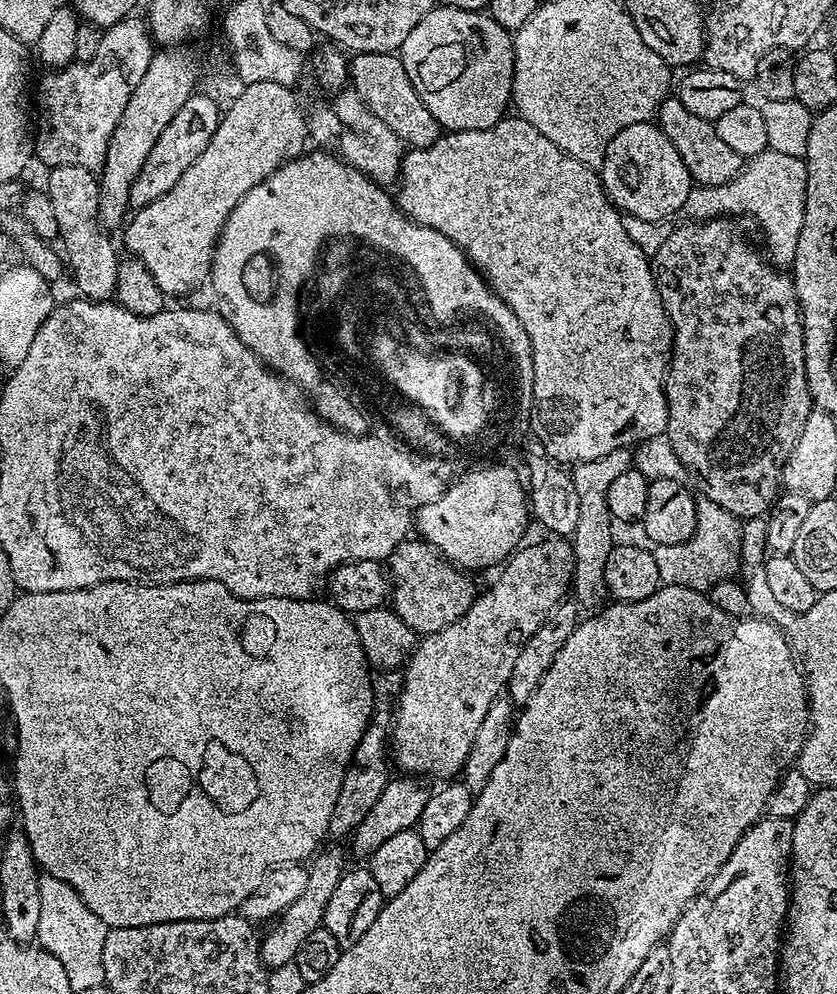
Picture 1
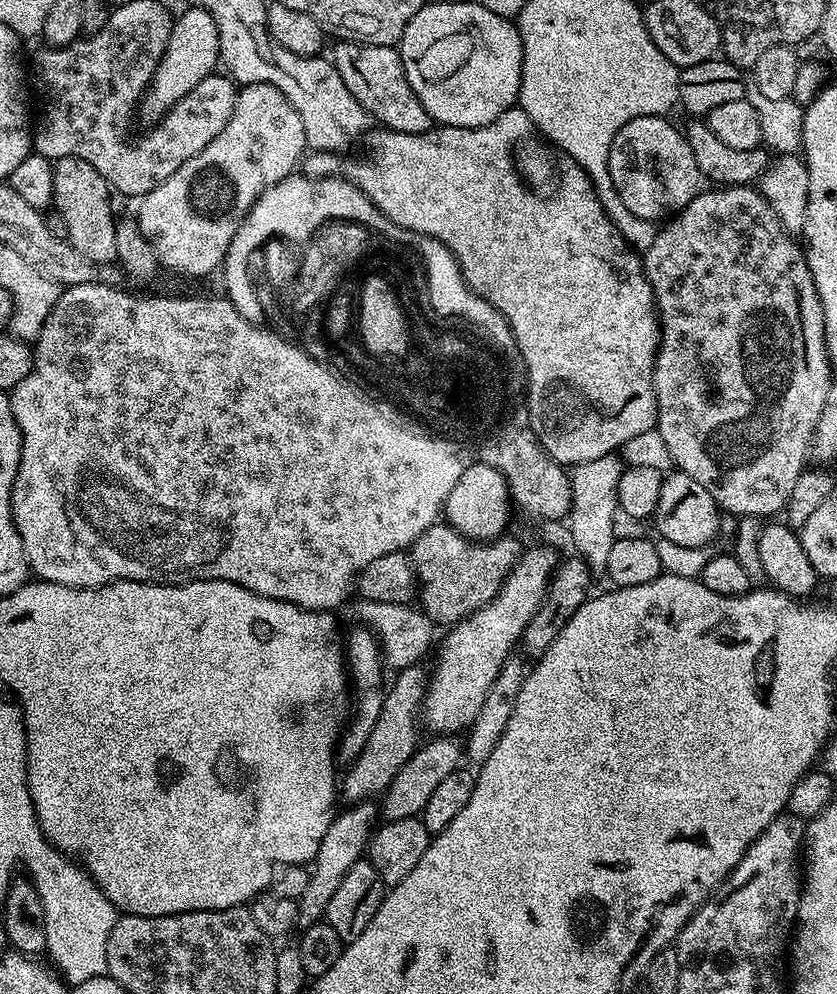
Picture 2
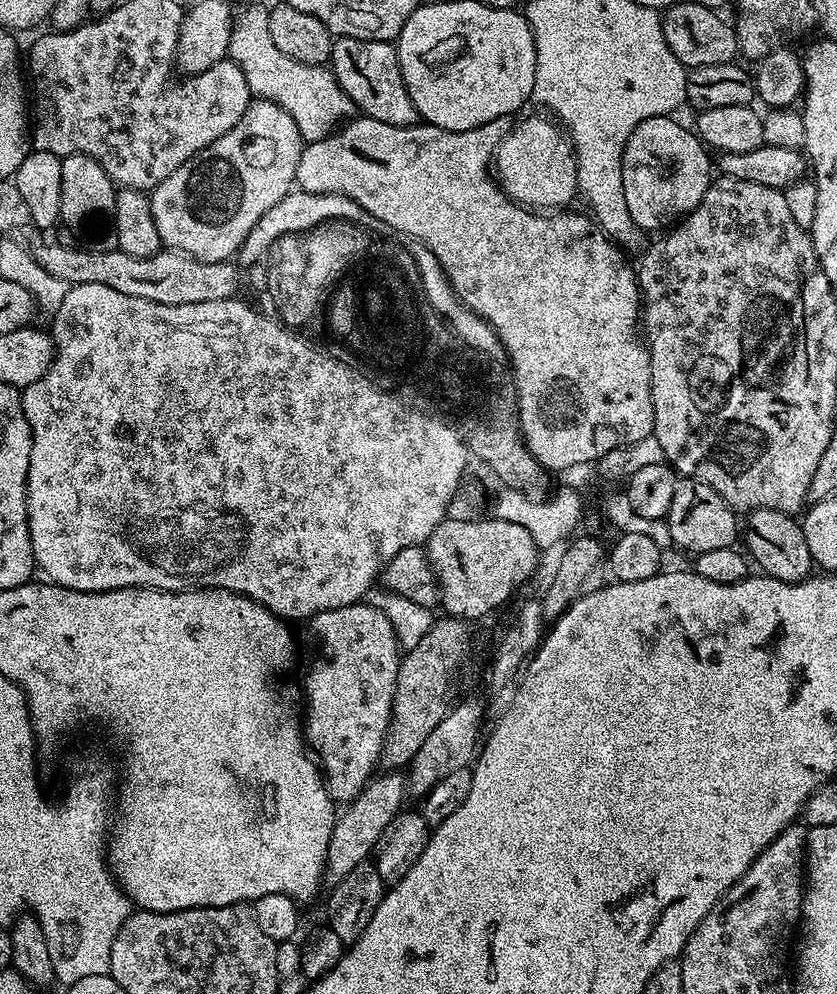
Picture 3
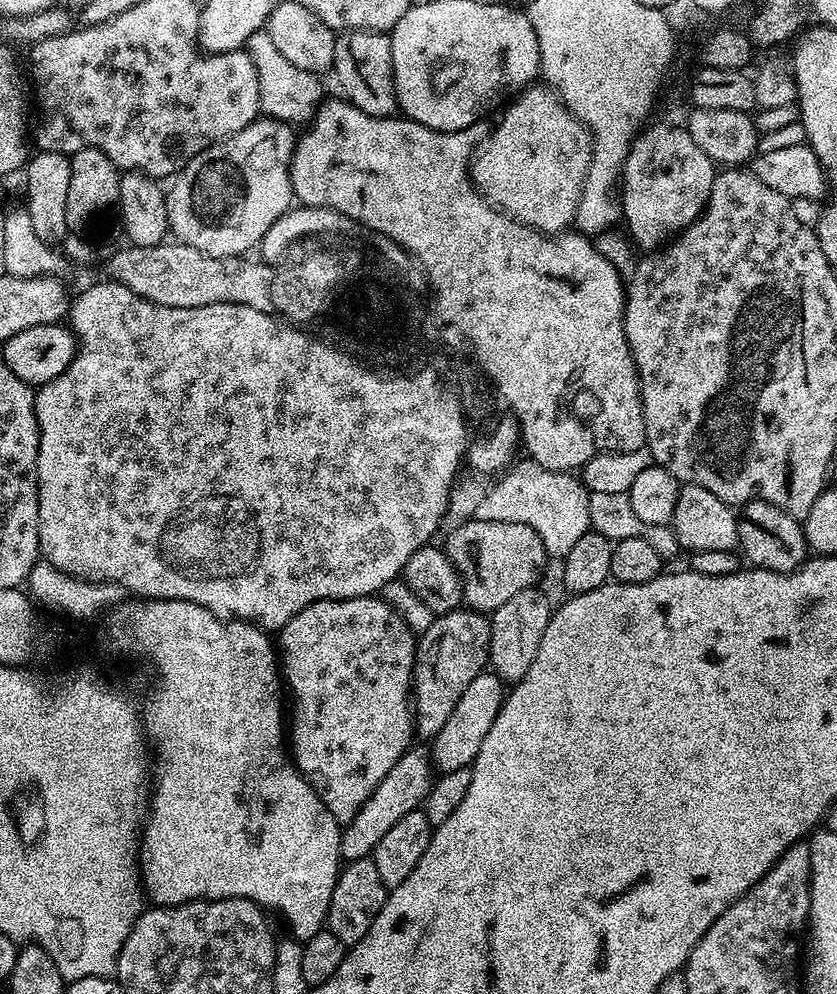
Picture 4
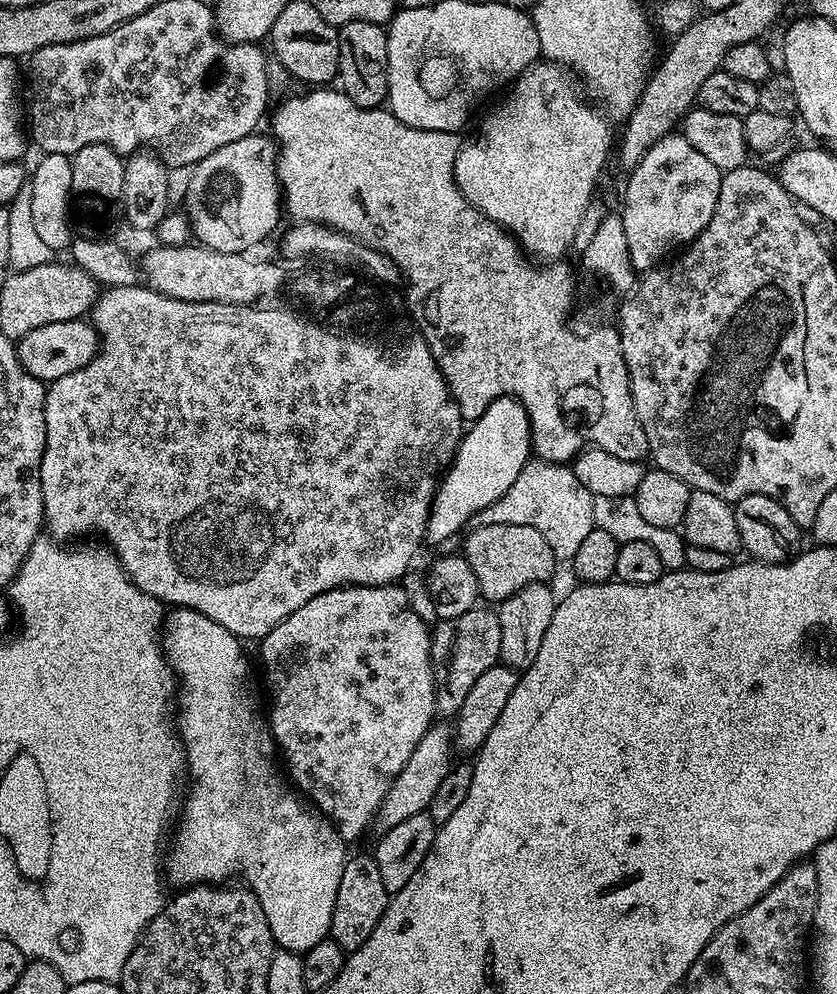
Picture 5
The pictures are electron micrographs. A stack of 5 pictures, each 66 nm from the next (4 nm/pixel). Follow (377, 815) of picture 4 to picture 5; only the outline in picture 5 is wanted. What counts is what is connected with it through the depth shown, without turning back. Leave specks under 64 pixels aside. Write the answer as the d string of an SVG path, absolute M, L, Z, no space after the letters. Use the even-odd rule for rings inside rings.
M448 722L433 723L422 742L418 742L418 746L414 748L414 754L410 754L410 762L406 762L382 802L378 817L381 829L393 828L398 826L398 822L406 822L406 818L414 818L414 814L427 812L430 798L434 798L438 786L442 786L442 778L446 778L446 774L454 766L452 752L454 753L453 725Z

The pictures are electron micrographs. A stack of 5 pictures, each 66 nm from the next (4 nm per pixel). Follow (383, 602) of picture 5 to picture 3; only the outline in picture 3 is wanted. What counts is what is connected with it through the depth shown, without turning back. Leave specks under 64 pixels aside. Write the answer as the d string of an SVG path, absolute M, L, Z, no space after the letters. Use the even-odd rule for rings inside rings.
M367 602L319 612L311 617L311 624L312 636L320 643L320 657L309 666L302 683L302 696L306 701L302 735L318 761L328 796L337 805L347 806L377 771L384 739L392 725L392 703L402 649L390 619Z

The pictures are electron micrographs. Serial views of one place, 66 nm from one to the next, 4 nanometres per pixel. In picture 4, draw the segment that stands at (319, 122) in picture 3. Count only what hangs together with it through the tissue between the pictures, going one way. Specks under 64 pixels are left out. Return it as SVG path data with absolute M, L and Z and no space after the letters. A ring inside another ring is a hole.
M267 30L255 32L246 45L250 62L254 62L254 70L258 70L258 90L260 91L260 111L265 117L282 120L289 126L307 125L316 115L316 109L325 99L326 93L320 85L321 77L314 72L298 70L270 42Z

